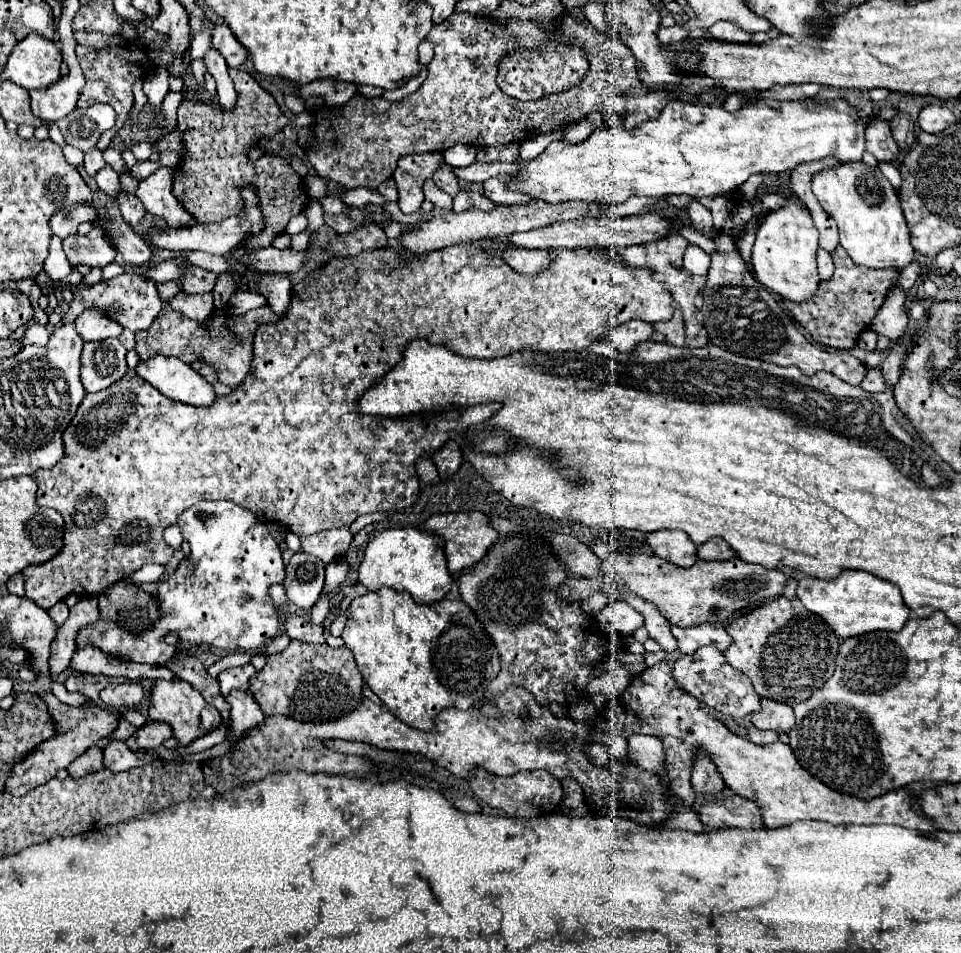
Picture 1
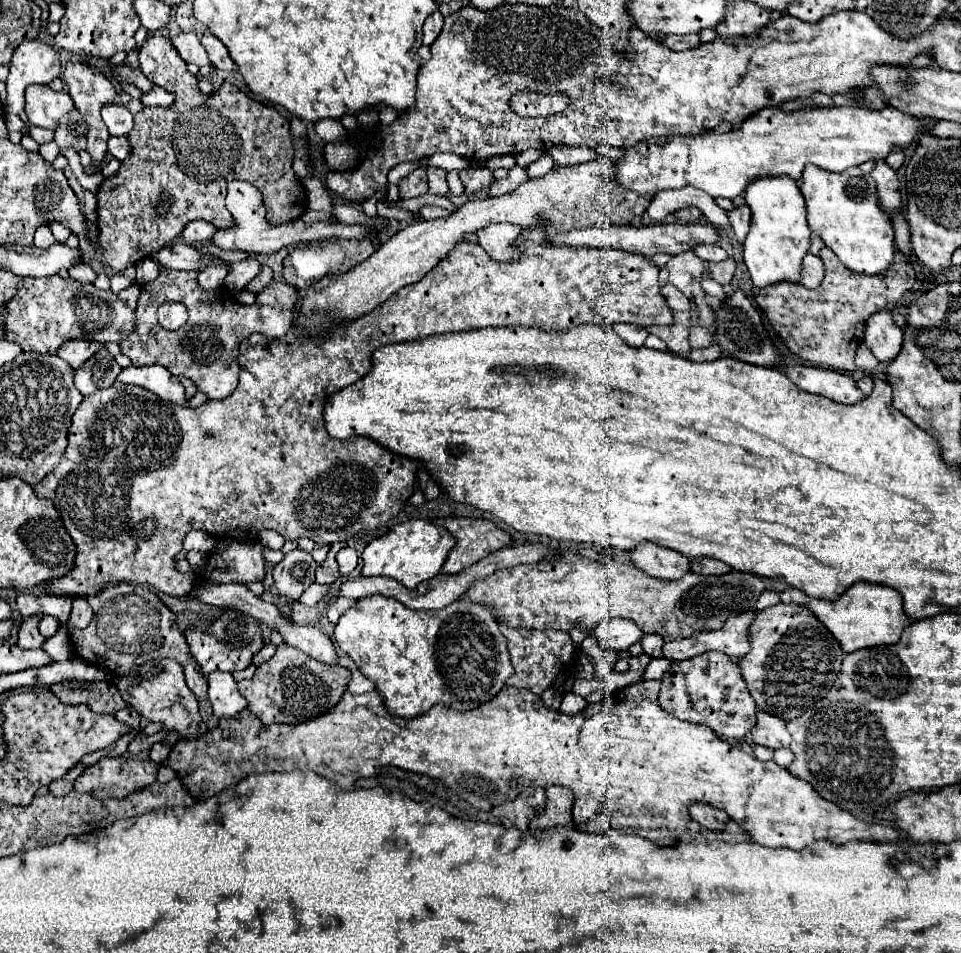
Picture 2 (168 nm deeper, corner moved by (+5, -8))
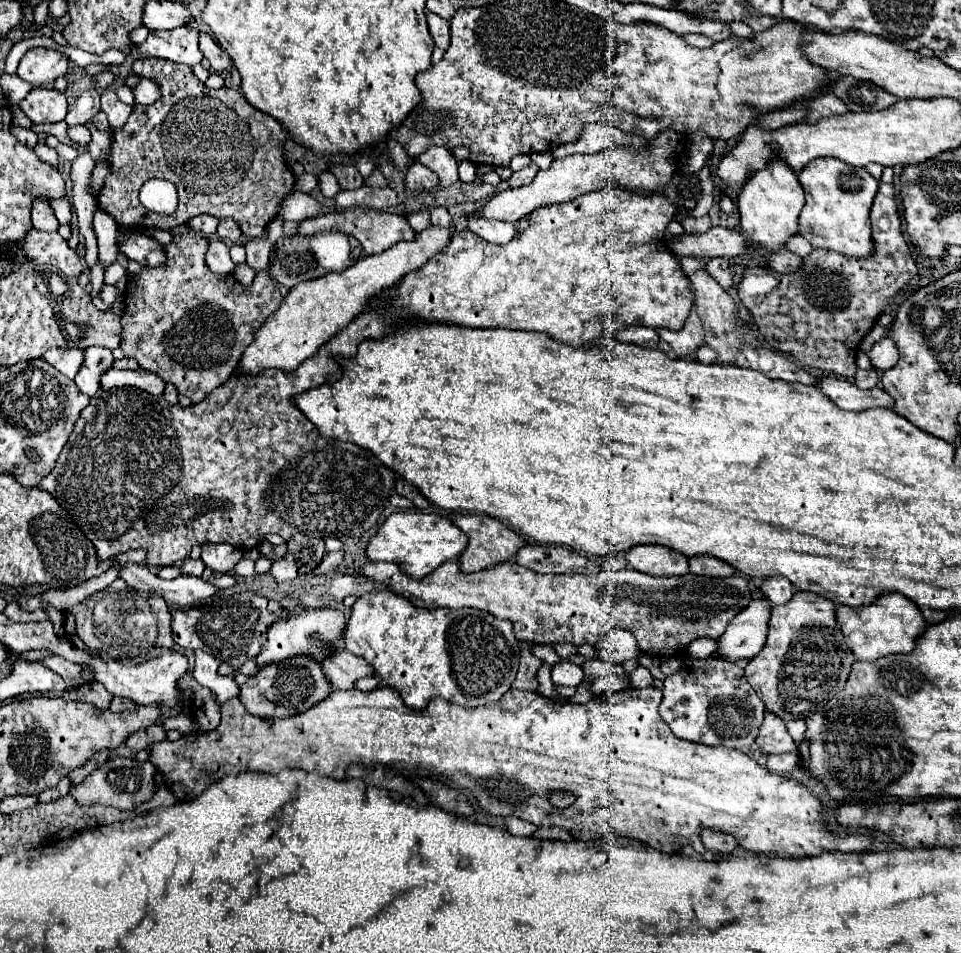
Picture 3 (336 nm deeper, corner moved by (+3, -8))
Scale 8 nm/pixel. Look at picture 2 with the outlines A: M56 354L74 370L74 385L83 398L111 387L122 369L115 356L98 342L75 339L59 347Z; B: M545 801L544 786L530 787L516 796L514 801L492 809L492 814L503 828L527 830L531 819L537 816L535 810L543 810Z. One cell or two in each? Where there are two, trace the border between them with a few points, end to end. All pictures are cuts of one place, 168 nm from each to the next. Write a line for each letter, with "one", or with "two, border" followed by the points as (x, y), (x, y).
A: two, border (103, 347), (96, 350), (74, 370)
B: one

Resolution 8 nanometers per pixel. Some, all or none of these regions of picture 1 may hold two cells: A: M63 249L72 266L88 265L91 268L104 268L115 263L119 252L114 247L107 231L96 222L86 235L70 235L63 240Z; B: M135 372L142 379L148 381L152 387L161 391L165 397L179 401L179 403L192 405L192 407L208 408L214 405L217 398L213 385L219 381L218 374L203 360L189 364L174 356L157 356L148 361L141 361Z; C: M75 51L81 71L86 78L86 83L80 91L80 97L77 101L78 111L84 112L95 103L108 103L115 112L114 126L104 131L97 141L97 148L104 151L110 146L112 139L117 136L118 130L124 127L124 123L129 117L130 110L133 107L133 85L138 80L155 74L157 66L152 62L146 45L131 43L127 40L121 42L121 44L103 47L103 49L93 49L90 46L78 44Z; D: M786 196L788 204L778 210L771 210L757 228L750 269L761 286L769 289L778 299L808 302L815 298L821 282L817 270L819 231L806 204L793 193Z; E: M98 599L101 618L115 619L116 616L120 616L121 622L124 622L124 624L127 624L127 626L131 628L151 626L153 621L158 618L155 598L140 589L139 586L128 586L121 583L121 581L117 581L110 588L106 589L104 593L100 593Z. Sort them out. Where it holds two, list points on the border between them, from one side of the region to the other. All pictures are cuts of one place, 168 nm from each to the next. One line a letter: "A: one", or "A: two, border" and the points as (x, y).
A: one
B: two, border (191, 364), (201, 374), (212, 385)
C: one
D: one
E: one

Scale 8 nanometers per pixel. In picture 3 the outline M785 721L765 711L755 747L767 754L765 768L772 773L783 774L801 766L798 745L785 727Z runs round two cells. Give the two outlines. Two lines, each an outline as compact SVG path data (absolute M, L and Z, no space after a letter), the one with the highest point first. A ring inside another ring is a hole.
M766 710L755 747L767 755L796 752L798 745L785 725L783 719Z
M787 752L780 754L768 754L765 768L772 773L783 774L800 767L800 755L798 752Z

